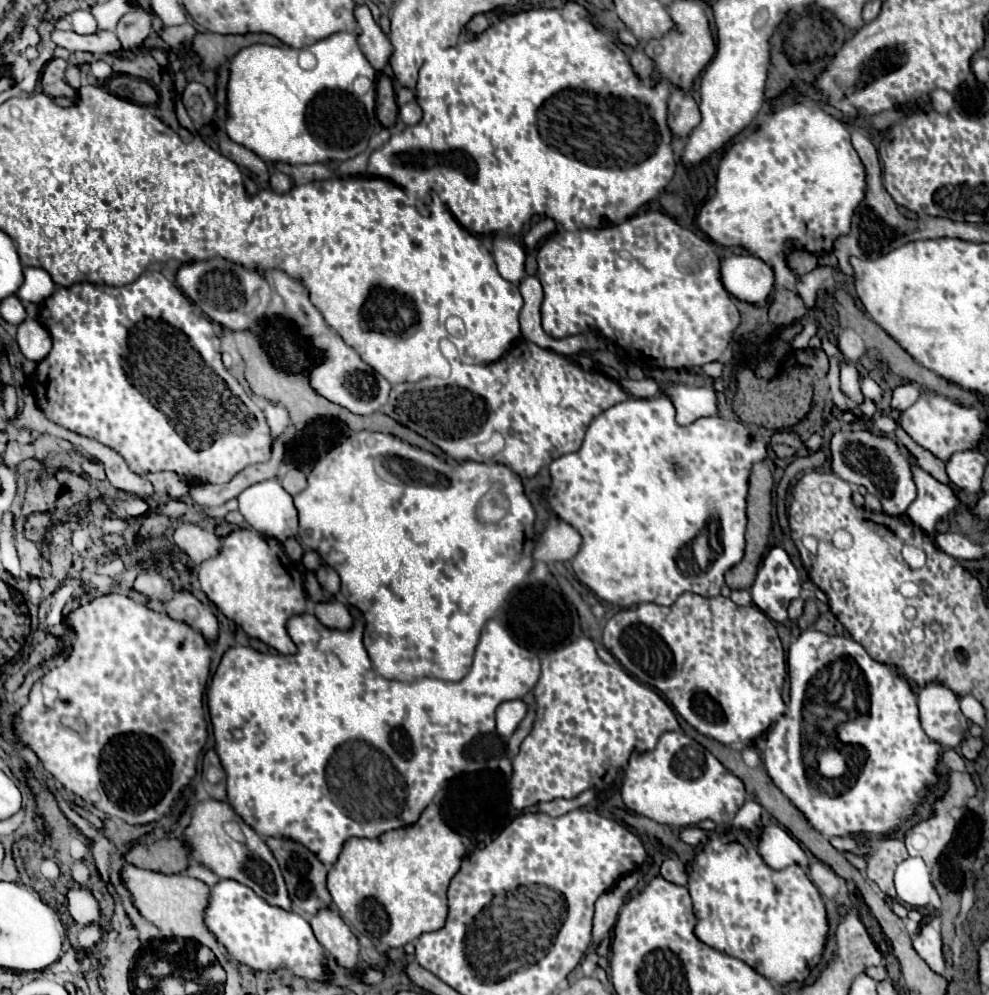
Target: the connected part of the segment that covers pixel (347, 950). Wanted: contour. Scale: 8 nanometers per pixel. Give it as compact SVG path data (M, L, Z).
M330 907L320 909L310 919L312 931L320 945L338 959L338 963L346 969L354 969L358 963L358 937L352 933L350 925L344 917Z

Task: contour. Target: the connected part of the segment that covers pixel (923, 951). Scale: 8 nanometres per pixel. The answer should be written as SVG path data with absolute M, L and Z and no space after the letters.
M924 925L912 943L914 943L916 953L926 961L926 965L934 973L942 975L944 973L944 955L942 955L940 931L936 931L932 925Z

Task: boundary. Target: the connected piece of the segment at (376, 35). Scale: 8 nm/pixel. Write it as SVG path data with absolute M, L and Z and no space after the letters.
M356 5L354 7L354 19L358 23L358 43L366 59L376 71L382 71L384 65L390 59L392 45L388 37L382 33L382 29L376 25L368 5Z

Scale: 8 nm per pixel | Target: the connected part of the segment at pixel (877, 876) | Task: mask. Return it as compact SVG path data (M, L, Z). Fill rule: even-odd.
M856 835L856 839L866 839L868 847L872 853L864 859L866 861L866 873L868 877L890 897L896 897L894 891L894 871L898 863L902 863L908 857L908 851L904 849L904 843L890 835L890 837L866 837L866 835Z

